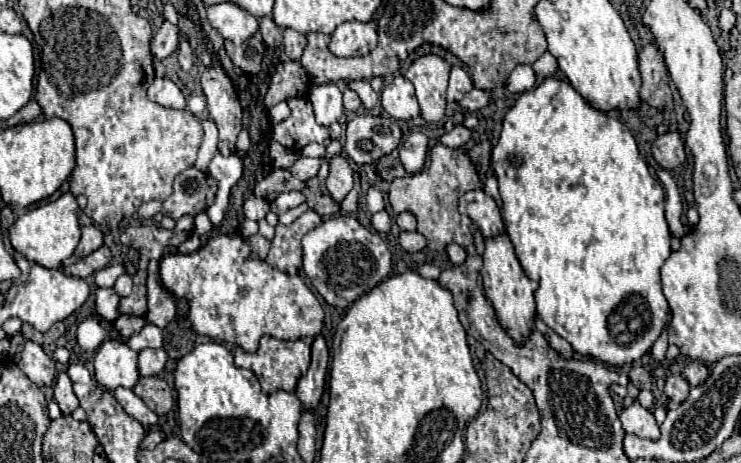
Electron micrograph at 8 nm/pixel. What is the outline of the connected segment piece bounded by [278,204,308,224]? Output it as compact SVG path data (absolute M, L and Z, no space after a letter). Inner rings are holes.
M300 204L300 206L296 206L294 210L288 210L288 212L284 212L284 214L280 214L278 216L278 220L280 220L280 224L292 224L300 214L304 214L308 210L308 206L306 204Z

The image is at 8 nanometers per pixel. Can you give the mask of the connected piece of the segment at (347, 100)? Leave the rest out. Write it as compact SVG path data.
M346 88L346 90L344 90L344 108L346 108L346 110L350 110L350 112L356 112L360 106L362 106L362 104L360 104L358 94L356 94L354 90Z

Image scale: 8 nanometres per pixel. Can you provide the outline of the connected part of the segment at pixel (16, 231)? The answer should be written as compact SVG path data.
M68 192L68 194L62 194L54 202L28 210L10 226L8 238L10 238L10 244L14 246L14 250L20 252L26 260L40 264L48 270L58 270L62 266L62 260L66 260L80 242L76 198Z

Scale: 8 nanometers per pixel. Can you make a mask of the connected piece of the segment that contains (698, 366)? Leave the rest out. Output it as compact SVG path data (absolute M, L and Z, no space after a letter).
M694 360L694 362L690 362L690 364L684 368L684 376L686 376L686 380L690 382L690 386L698 386L698 384L702 384L702 382L708 378L708 368L704 366L704 362Z

